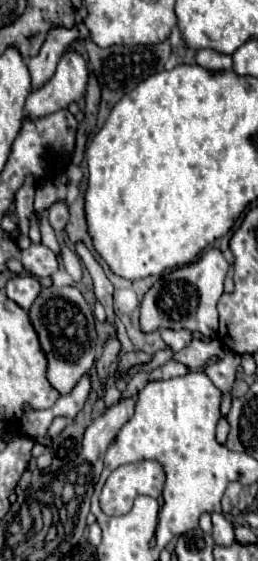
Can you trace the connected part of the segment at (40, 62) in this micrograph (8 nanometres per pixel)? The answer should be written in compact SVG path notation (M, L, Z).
M77 23L73 29L53 29L47 37L47 41L43 43L39 55L31 57L27 61L27 69L29 69L29 75L31 75L31 89L35 91L37 87L43 87L51 77L53 77L53 71L57 67L57 61L59 57L65 53L67 45L73 41L73 39L87 39L89 37L89 31L83 23Z

